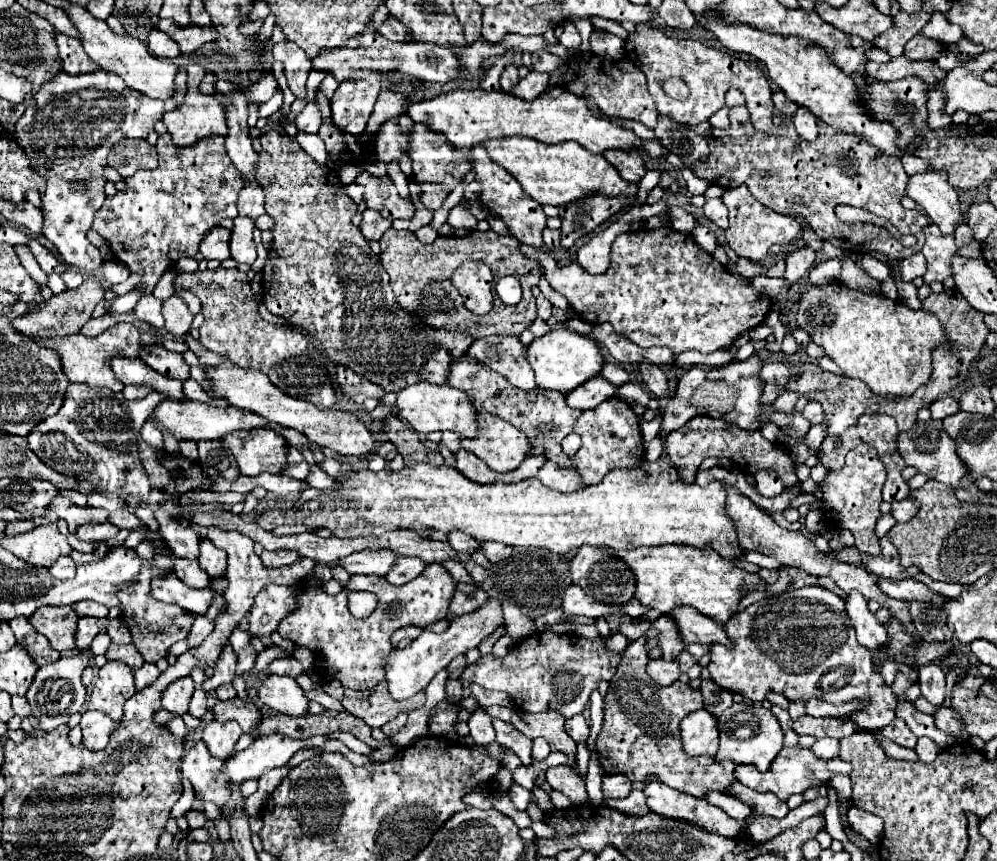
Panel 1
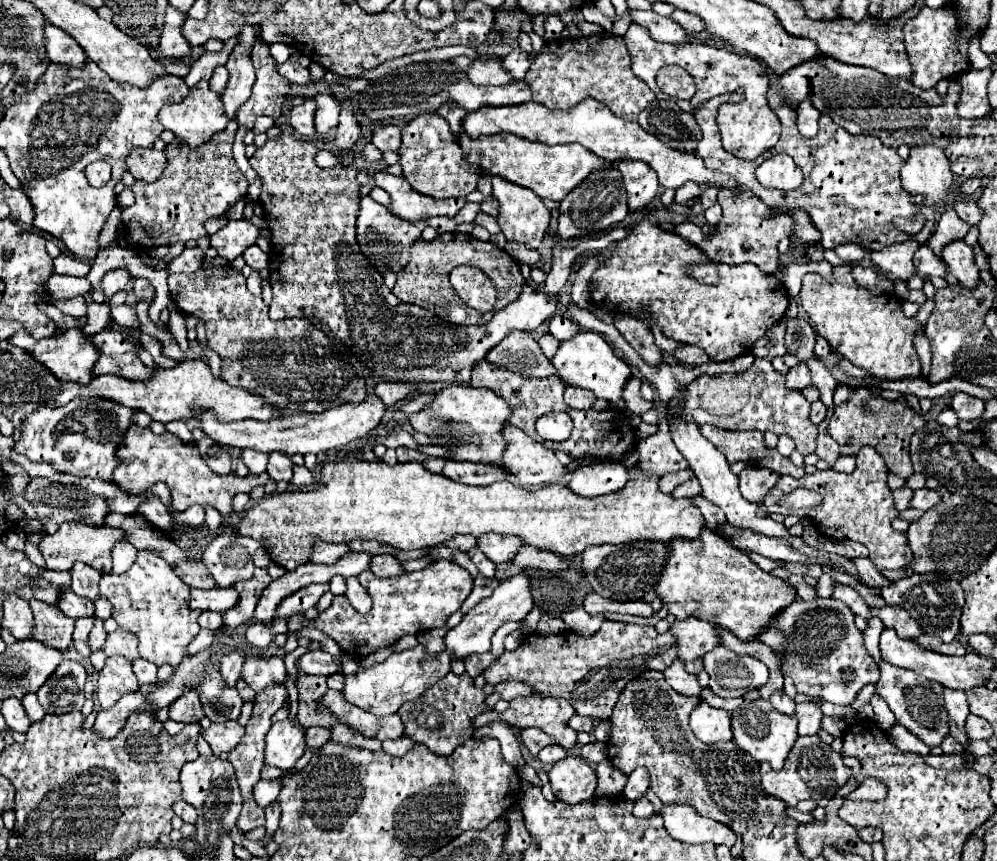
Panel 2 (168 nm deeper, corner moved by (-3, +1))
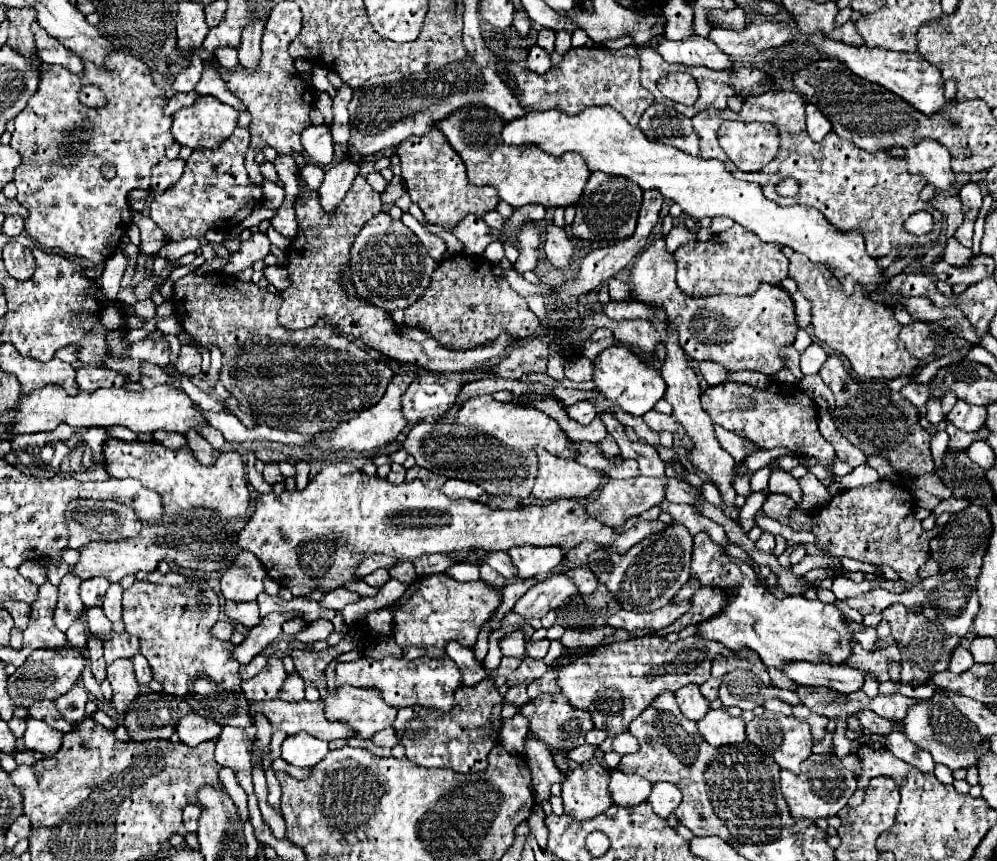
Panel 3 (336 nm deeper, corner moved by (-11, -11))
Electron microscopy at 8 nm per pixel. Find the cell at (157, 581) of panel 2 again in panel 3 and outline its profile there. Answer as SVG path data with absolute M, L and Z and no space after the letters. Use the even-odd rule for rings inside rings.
M134 581L134 585L124 591L122 599L126 631L140 639L140 653L148 659L152 677L162 683L164 693L182 697L198 715L214 719L218 725L244 729L252 725L252 717L248 715L250 703L240 691L240 665L230 659L234 645L210 635L218 617L220 595L208 583L170 587Z

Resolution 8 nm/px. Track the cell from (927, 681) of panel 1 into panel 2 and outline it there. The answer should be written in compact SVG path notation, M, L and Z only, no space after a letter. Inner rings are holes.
M944 687L944 707L948 709L950 735L966 747L966 745L968 745L968 737L966 737L966 733L964 733L964 729L962 729L968 713L970 713L966 695L960 693L960 691L952 691L952 689Z

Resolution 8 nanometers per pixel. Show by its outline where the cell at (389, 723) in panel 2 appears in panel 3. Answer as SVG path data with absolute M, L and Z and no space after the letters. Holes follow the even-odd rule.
M388 727L388 729L382 729L380 733L376 733L376 735L372 737L372 743L378 745L378 747L384 747L384 749L392 749L392 747L398 743L398 737L396 737L394 729Z

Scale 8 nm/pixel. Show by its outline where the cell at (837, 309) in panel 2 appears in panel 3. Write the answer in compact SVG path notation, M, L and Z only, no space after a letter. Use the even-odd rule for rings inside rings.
M794 253L790 257L788 277L796 281L798 291L812 303L814 335L830 349L848 357L852 369L860 377L896 379L900 375L916 373L918 361L906 351L904 343L898 339L902 325L894 319L894 311L888 305L868 301L858 287L852 297L846 297L842 283L826 265L812 263L808 257L800 253Z

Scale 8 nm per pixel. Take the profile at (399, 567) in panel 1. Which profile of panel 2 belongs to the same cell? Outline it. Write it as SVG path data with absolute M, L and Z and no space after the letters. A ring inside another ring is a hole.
M376 555L372 559L372 567L370 569L378 577L400 577L400 575L406 575L402 563L394 555Z

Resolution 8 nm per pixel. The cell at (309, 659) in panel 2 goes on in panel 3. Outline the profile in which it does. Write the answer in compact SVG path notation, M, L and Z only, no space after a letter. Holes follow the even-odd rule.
M448 655L438 657L438 659L422 657L416 661L410 661L406 657L384 657L384 659L360 657L358 661L338 663L336 683L340 683L340 685L346 683L352 687L364 687L364 689L366 687L380 689L384 703L392 705L394 709L422 705L426 709L448 711L448 709L452 709L452 697L454 697L456 689L462 685L462 673L458 671L456 663L452 663L452 659Z

